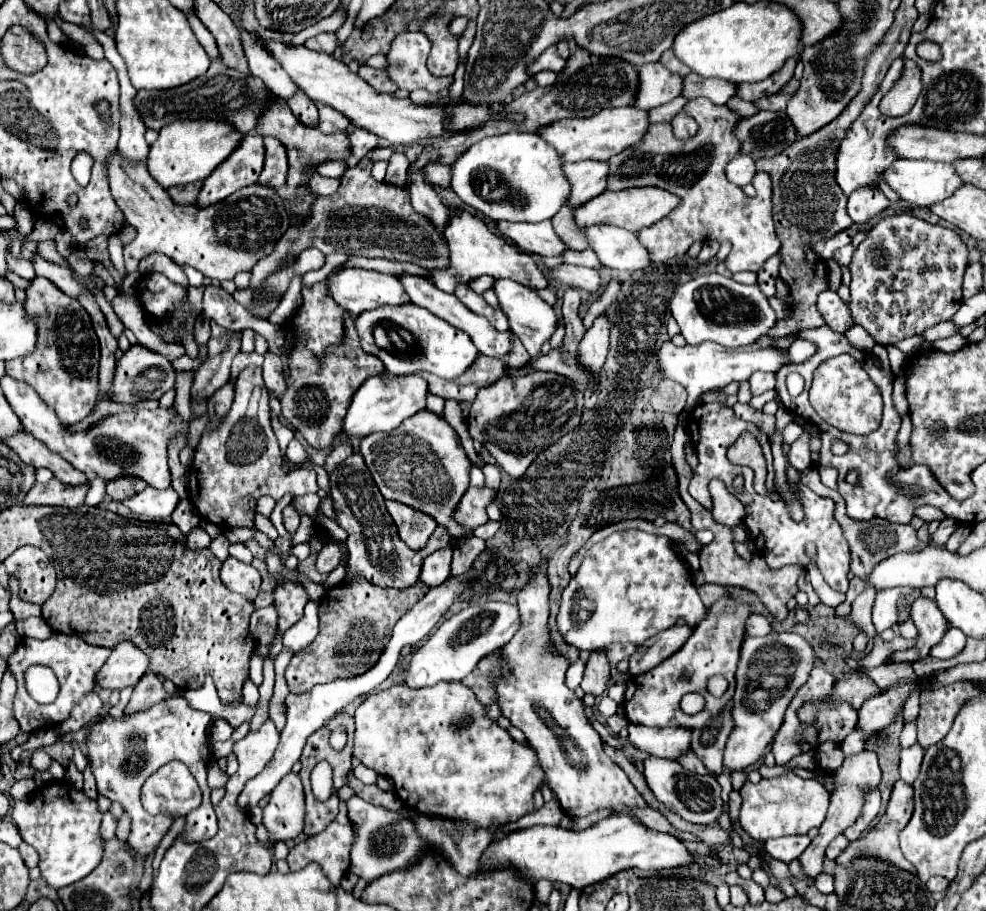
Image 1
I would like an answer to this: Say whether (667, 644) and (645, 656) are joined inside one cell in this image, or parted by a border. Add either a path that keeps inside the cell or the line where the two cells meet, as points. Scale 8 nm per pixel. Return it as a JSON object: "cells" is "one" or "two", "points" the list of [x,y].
{"cells":"one","points":[[656,646]]}

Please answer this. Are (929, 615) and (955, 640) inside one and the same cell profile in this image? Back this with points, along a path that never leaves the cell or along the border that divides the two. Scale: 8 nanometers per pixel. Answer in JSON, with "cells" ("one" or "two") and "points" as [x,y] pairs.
{"cells":"two","points":[[930,655],[932,648],[936,646],[936,644],[941,643],[941,641],[944,639],[944,636],[947,634],[949,626]]}

